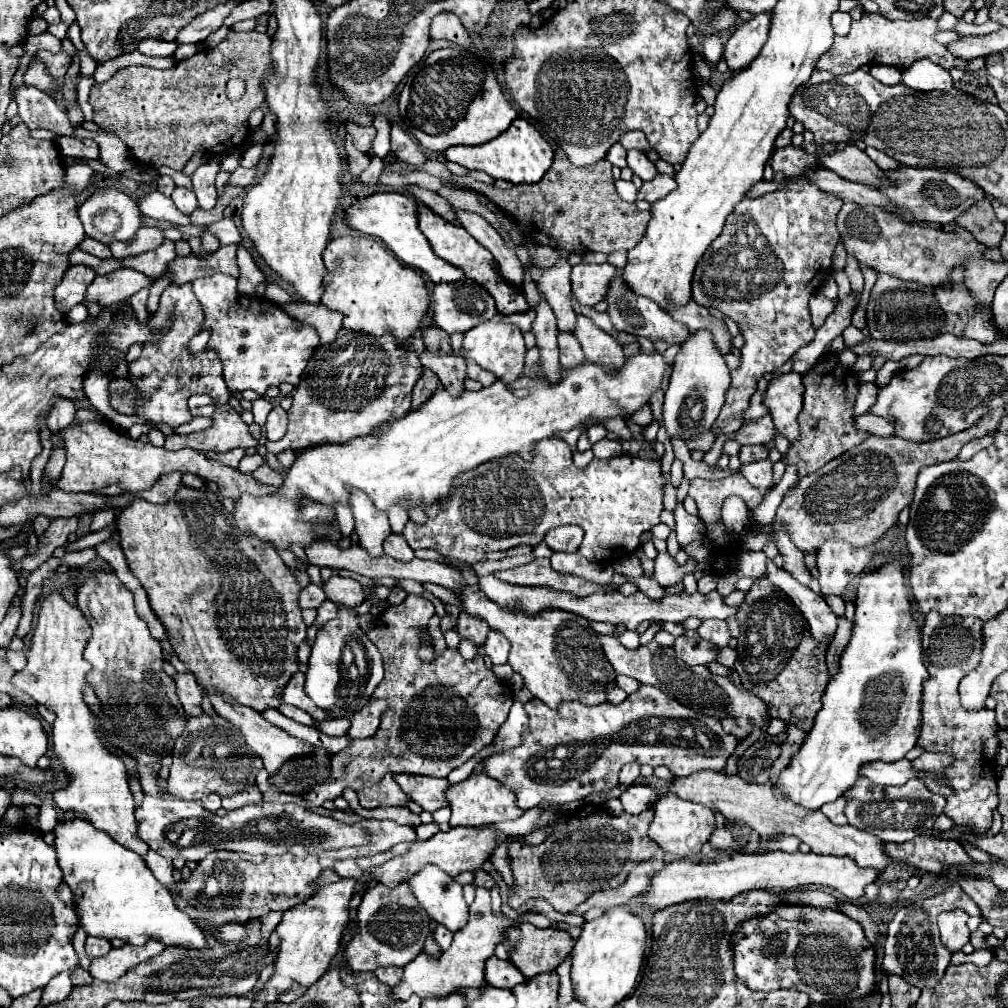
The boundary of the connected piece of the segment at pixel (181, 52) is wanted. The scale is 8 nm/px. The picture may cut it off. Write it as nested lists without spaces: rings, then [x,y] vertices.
[[[183,44],[179,45],[176,49],[173,57],[175,60],[180,61],[192,57],[200,49],[198,45],[195,44]]]

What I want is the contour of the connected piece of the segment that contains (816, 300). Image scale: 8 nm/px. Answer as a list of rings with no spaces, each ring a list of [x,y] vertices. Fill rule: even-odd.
[[[815,291],[809,299],[809,307],[811,307],[811,317],[813,317],[813,327],[819,329],[819,325],[823,325],[825,317],[831,313],[831,307],[835,305],[835,301],[827,299],[821,291]]]

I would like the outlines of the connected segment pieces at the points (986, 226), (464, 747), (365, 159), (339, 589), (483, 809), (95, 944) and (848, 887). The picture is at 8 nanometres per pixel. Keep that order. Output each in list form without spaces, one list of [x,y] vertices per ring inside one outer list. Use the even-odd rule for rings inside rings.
[[[981,199],[971,205],[965,213],[957,217],[957,223],[963,229],[971,231],[973,237],[987,247],[999,247],[999,241],[1005,233],[1005,225],[997,219],[989,199]]]
[[[407,595],[407,599],[401,605],[391,605],[387,611],[383,611],[383,619],[379,625],[367,631],[367,637],[375,643],[375,647],[383,655],[383,667],[385,677],[377,685],[373,697],[385,697],[389,701],[387,713],[381,717],[381,725],[371,739],[353,739],[345,753],[337,753],[331,757],[331,781],[327,785],[319,785],[319,789],[311,789],[311,793],[305,795],[305,799],[311,801],[311,805],[319,807],[325,799],[335,799],[343,793],[343,789],[351,787],[353,791],[365,789],[367,785],[373,785],[379,781],[387,771],[389,773],[415,773],[415,775],[431,775],[431,777],[447,777],[453,769],[467,763],[477,751],[485,749],[497,729],[506,721],[513,703],[513,693],[509,691],[507,683],[503,685],[493,671],[485,667],[485,661],[481,655],[475,655],[475,659],[467,661],[461,657],[459,651],[445,649],[441,655],[435,655],[433,661],[421,661],[419,649],[421,649],[421,633],[427,633],[427,623],[435,615],[435,607],[431,601],[419,597],[419,595]]]
[[[346,132],[345,149],[347,149],[349,171],[351,171],[355,177],[357,177],[357,175],[361,175],[361,173],[369,167],[371,157],[369,157],[369,155],[365,155],[365,153],[361,153],[361,151],[357,151],[357,149],[353,147],[352,137],[348,132]]]
[[[333,575],[329,581],[325,581],[323,591],[327,599],[331,599],[333,603],[345,603],[349,607],[361,605],[365,599],[361,583],[349,577],[341,577],[341,575]]]
[[[487,773],[469,775],[465,781],[453,785],[447,791],[447,801],[451,805],[451,821],[449,821],[451,827],[493,825],[493,823],[501,823],[501,821],[507,821],[507,819],[519,819],[525,813],[523,809],[517,807],[515,793],[511,793],[507,787],[503,787],[499,781],[495,781]]]
[[[87,937],[85,951],[87,951],[89,959],[97,959],[97,957],[103,957],[103,955],[107,955],[111,951],[111,943],[103,941],[99,937]]]
[[[709,845],[701,849],[703,859],[699,863],[677,859],[667,863],[659,873],[651,877],[649,893],[645,895],[645,903],[651,905],[655,911],[683,903],[691,899],[721,899],[729,901],[731,897],[751,891],[751,889],[765,889],[775,893],[795,891],[805,885],[825,885],[841,893],[849,901],[857,901],[863,895],[865,885],[873,883],[881,871],[875,869],[861,869],[849,857],[835,857],[835,855],[817,855],[817,853],[787,853],[787,851],[771,851],[771,853],[735,853],[727,857],[723,851],[715,851]]]

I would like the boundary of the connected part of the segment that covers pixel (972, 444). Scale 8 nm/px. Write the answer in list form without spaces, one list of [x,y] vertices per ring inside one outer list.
[[[983,437],[983,439],[975,439],[975,441],[969,441],[967,445],[963,445],[963,449],[959,451],[959,459],[971,459],[975,453],[979,453],[981,449],[987,449],[989,445],[993,443],[993,437]]]

